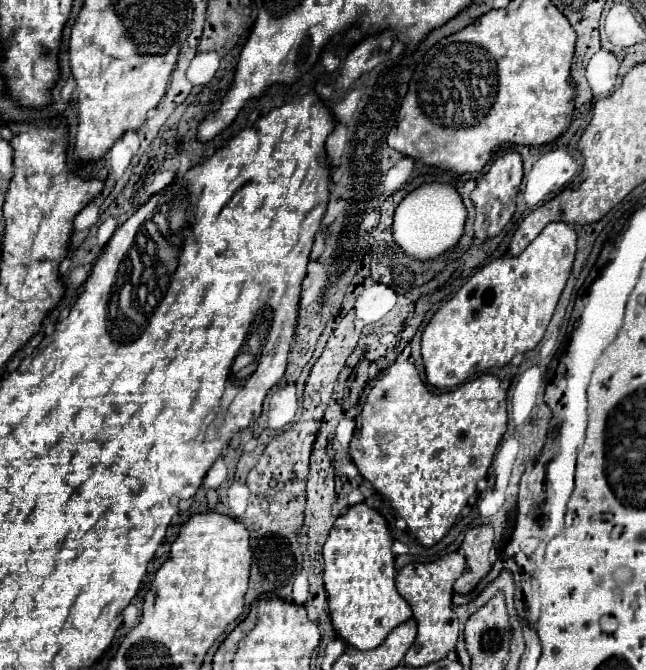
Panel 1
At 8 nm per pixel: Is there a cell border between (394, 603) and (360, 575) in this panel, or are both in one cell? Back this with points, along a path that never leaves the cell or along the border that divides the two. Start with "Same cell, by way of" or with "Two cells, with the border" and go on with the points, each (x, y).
Same cell, by way of (395, 601), (379, 576)

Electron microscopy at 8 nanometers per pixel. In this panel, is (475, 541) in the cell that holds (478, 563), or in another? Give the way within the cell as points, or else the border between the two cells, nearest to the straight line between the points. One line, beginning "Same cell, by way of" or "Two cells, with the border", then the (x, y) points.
Same cell, by way of (475, 554)

